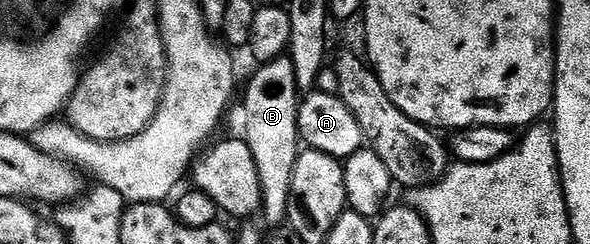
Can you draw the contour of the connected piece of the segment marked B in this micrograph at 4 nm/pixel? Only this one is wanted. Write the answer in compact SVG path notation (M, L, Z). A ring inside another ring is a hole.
M288 56L276 58L273 62L261 64L244 87L245 92L245 134L243 141L251 148L261 180L261 207L263 215L271 225L286 221L291 196L291 176L295 172L299 153L297 133L297 107L299 91L295 80L293 60Z

